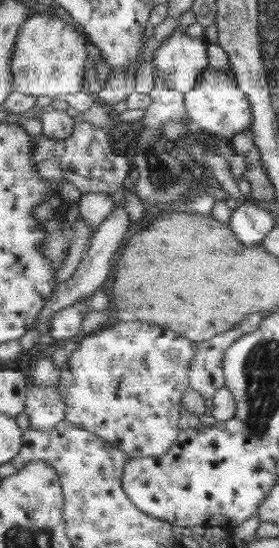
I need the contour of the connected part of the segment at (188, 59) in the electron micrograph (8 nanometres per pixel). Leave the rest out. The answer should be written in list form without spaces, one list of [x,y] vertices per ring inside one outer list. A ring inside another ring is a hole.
[[[183,27],[155,50],[155,64],[161,76],[186,95],[192,91],[205,70],[212,68],[207,43],[202,37],[192,37]]]

